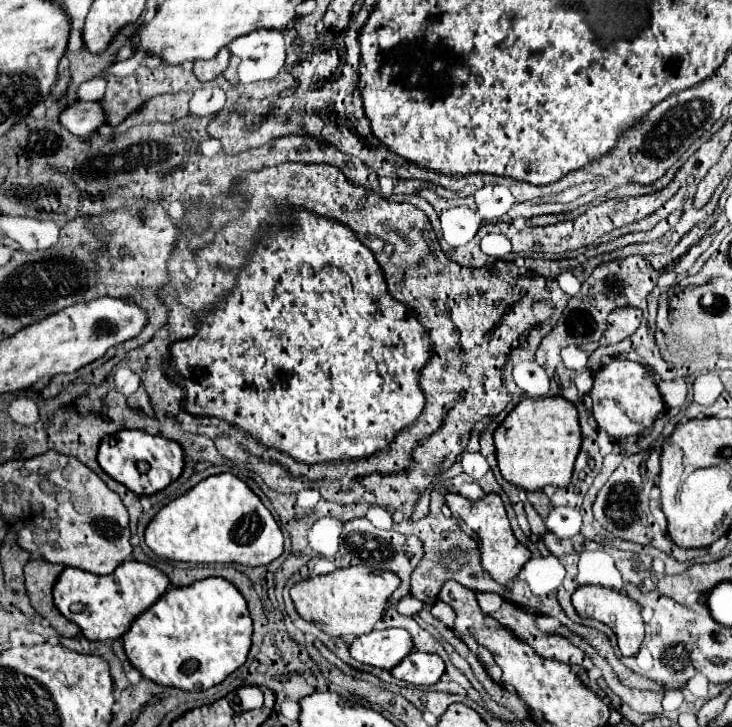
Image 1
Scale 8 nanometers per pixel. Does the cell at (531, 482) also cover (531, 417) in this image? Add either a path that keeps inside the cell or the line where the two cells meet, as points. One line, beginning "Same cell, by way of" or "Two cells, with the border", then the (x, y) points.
Same cell, by way of (525, 423)

